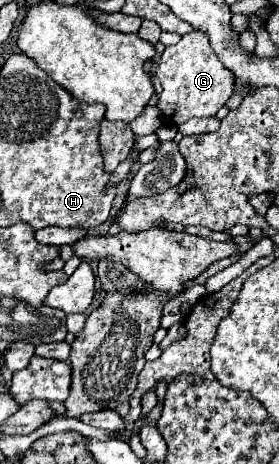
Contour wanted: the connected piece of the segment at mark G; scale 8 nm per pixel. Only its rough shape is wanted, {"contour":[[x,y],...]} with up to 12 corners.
{"contour":[[201,30],[161,54],[157,108],[173,124],[215,116],[235,88]]}

